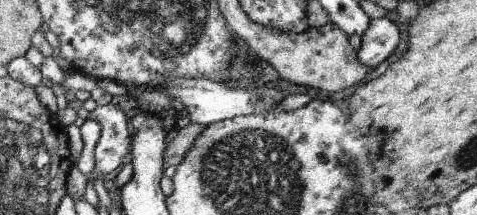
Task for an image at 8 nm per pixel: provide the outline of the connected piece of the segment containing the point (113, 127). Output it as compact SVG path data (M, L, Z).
M117 104L96 106L88 112L87 119L100 125L99 137L92 151L94 166L87 179L92 184L98 177L108 175L122 165L124 157L128 155L131 129L130 120Z

